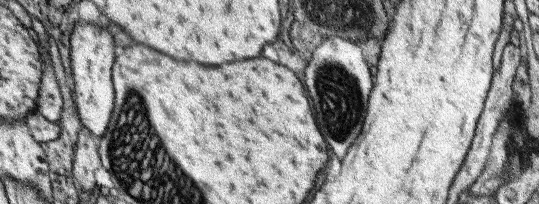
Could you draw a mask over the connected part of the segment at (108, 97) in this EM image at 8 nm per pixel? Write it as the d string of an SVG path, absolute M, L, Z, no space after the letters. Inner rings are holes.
M77 23L71 38L71 74L74 79L73 101L84 128L93 135L105 135L115 109L114 67L119 48L113 35L97 23Z

